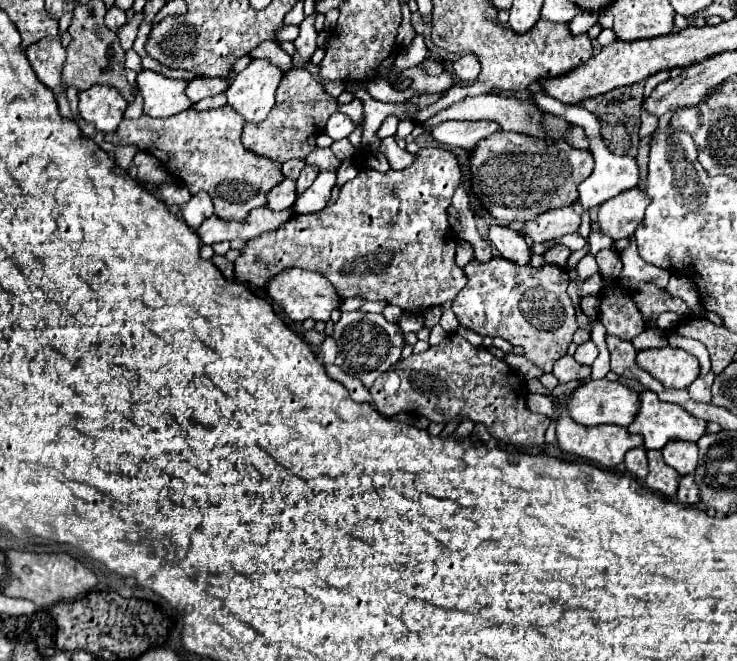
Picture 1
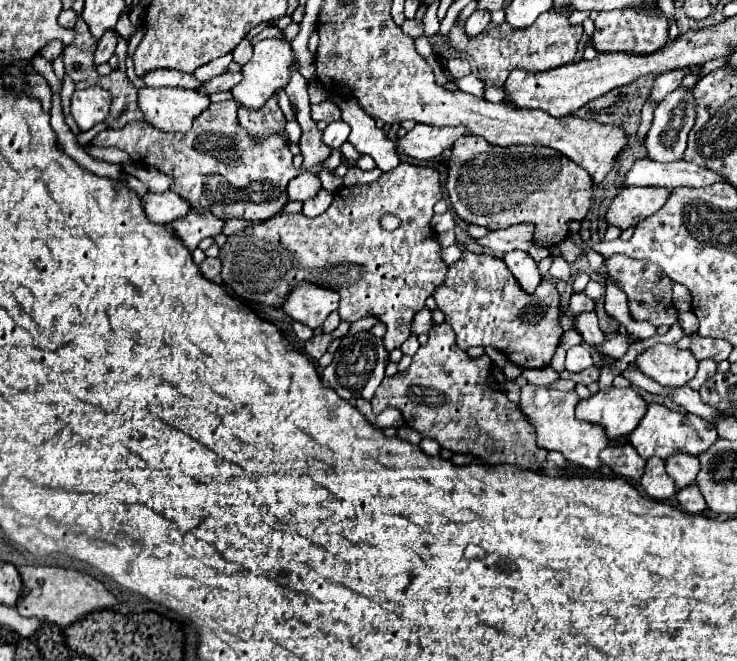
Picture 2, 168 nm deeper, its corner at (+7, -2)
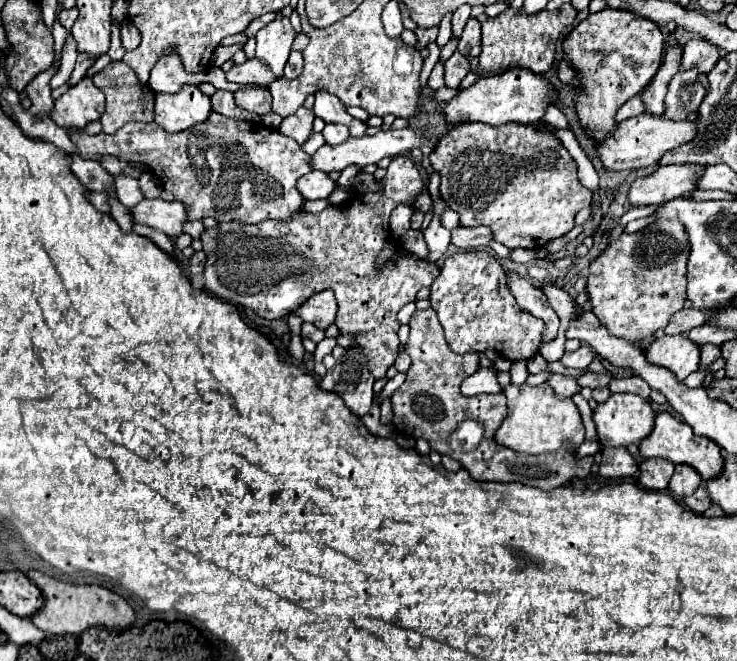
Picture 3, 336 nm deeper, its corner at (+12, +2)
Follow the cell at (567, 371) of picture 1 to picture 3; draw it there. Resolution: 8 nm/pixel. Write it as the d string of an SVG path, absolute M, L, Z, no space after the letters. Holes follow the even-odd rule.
M586 373L582 377L578 377L578 383L582 387L590 387L590 389L602 389L602 387L610 387L612 377L608 373Z

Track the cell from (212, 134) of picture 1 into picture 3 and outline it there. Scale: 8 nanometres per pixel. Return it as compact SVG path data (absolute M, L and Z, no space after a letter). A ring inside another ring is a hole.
M216 111L210 113L208 121L194 125L180 133L168 133L160 125L152 123L126 123L120 131L114 135L88 135L84 129L72 131L70 139L76 145L76 151L82 159L94 159L100 157L116 157L120 161L128 163L144 163L154 165L152 173L162 181L162 187L180 199L184 207L188 207L188 219L202 219L202 217L214 217L218 223L224 221L244 221L244 223L262 223L264 219L292 219L292 215L300 213L304 207L304 197L296 189L296 181L300 175L310 173L310 155L302 151L302 147L284 135L280 135L276 129L262 127L258 123L248 121L236 121L228 119Z

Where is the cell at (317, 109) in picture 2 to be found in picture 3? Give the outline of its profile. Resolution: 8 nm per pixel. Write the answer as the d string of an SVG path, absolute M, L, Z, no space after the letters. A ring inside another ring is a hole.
M300 107L294 115L282 119L278 131L286 137L292 137L296 143L304 145L304 141L312 135L312 121L314 121L312 111L306 107Z

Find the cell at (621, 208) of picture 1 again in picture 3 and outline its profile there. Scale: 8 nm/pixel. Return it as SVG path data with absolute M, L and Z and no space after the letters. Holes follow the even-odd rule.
M666 165L656 173L636 179L630 187L628 199L632 205L660 205L692 193L698 189L698 179L704 173L704 165Z

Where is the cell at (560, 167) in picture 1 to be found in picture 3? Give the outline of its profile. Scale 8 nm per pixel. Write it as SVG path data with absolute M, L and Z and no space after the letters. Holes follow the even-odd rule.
M462 123L450 127L430 153L430 165L436 173L440 173L440 195L446 205L460 215L460 225L486 225L492 231L492 239L508 249L542 249L552 239L564 237L574 227L576 213L590 207L592 199L592 193L578 181L570 153L554 135L540 131L536 125L506 123L490 127L484 123Z

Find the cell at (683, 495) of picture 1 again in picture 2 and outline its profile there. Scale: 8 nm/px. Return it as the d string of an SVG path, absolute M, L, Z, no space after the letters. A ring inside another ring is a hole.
M691 483L689 487L679 489L677 501L679 501L679 505L685 513L701 513L705 509L705 499L703 499L703 495L697 489L695 483Z

